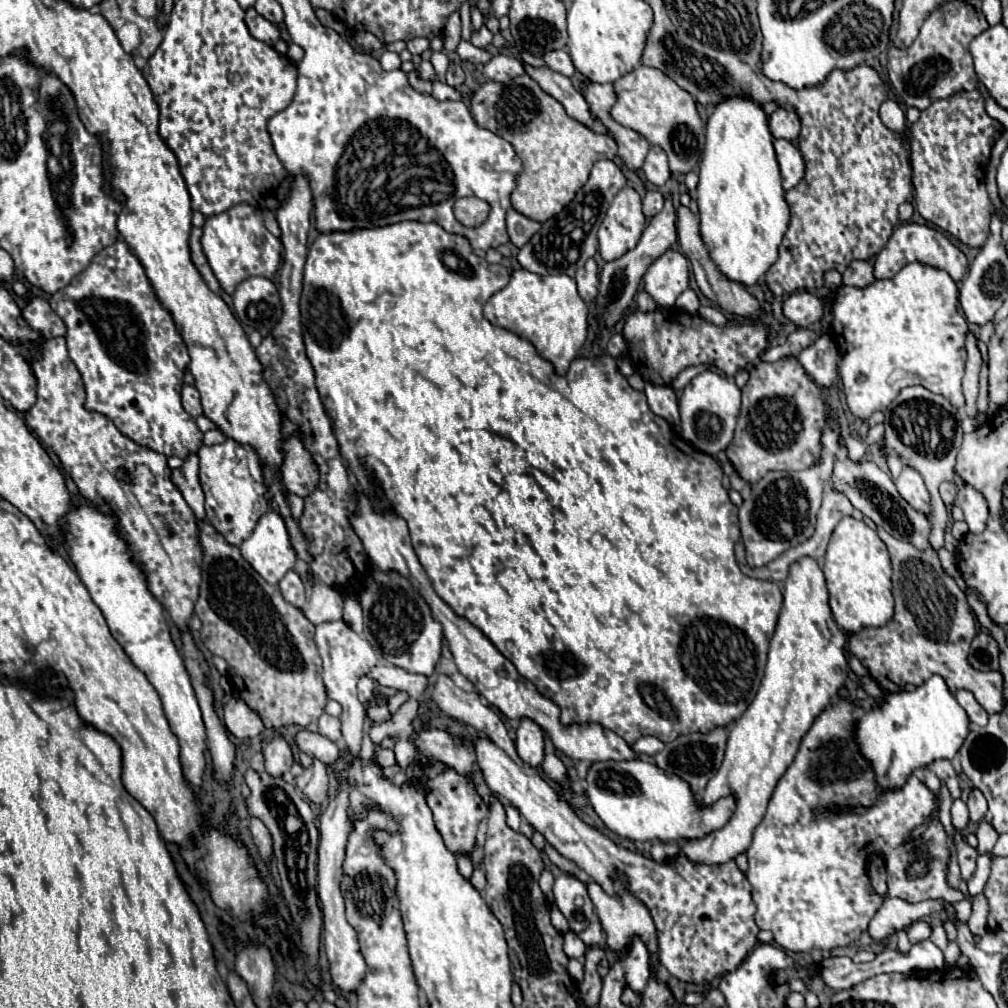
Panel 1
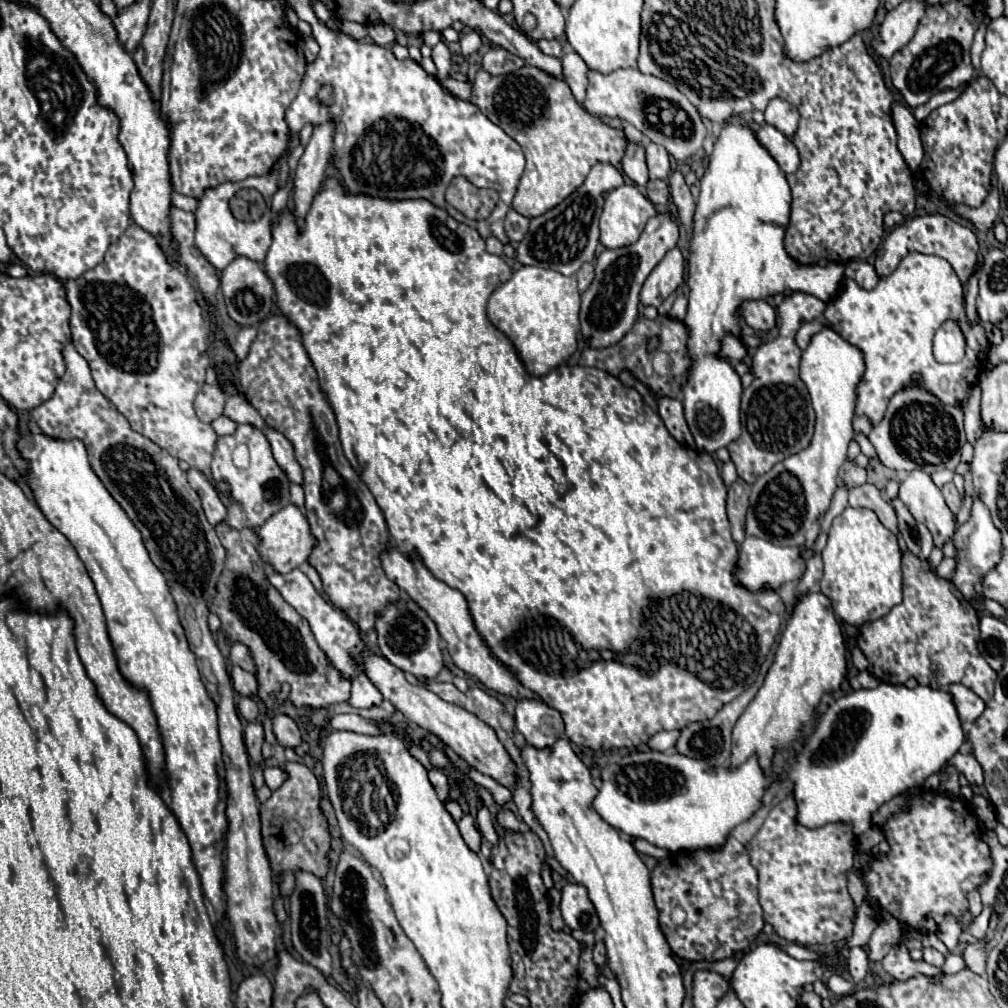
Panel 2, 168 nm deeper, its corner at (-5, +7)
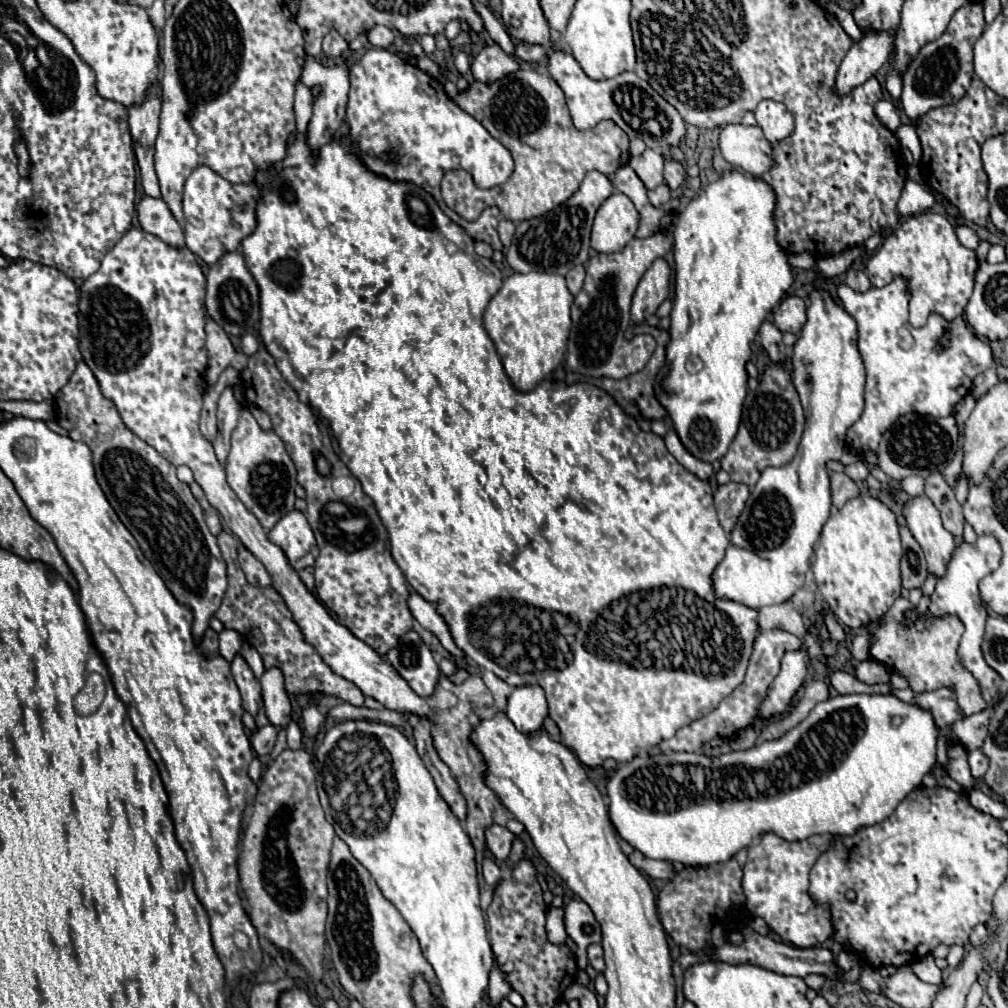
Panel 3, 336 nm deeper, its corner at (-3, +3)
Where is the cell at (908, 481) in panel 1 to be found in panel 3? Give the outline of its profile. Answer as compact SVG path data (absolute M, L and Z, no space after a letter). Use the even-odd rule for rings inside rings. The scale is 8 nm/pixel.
M918 496L908 502L904 506L904 516L912 536L926 556L928 572L936 578L942 578L956 548L954 536L944 530L938 510L934 508L934 504L930 504L930 500L926 500L926 496Z

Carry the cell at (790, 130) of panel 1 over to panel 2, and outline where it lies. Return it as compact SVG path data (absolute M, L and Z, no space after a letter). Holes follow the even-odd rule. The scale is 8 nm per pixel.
M774 98L766 110L766 124L778 128L782 134L786 134L788 138L794 136L794 132L798 130L798 122L800 122L800 114L796 110L796 106L792 106L790 102L782 100L782 98Z

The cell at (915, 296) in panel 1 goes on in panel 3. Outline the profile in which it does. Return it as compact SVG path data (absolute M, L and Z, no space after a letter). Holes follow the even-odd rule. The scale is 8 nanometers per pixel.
M894 278L884 288L870 288L864 294L840 284L838 298L858 324L858 350L866 368L864 414L846 432L846 444L858 454L866 450L876 452L882 438L880 434L884 434L898 416L910 412L922 416L952 416L956 404L970 392L972 380L994 364L990 346L974 336L964 318L946 322L934 314L928 316L922 328L912 328L908 322L910 294L902 278ZM900 328L906 328L914 338L908 350L900 348ZM940 344L944 344L942 350Z

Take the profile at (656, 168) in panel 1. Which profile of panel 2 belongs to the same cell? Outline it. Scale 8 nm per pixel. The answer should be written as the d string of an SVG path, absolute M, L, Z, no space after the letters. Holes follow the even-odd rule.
M650 142L646 146L646 162L648 162L648 170L650 170L650 180L668 180L670 154L664 146Z

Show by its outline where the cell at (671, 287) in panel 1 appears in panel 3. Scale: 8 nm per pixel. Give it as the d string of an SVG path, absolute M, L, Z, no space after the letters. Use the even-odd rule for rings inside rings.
M658 258L644 272L644 276L640 278L638 288L632 296L630 318L634 324L640 324L642 320L646 320L648 314L656 312L656 308L668 296L668 284L670 284L670 268L668 268L666 260Z

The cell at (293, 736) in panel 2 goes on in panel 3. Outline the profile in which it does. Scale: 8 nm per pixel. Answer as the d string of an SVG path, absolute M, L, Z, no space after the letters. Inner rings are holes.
M268 668L264 670L262 678L262 698L264 698L264 706L266 706L266 716L274 726L282 726L286 728L290 718L290 700L288 694L284 690L284 676L280 668Z

